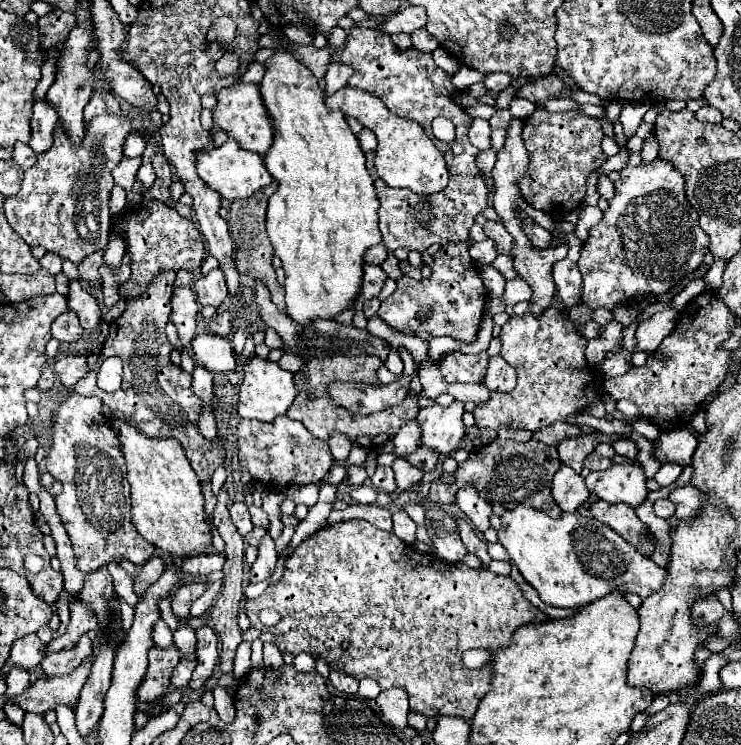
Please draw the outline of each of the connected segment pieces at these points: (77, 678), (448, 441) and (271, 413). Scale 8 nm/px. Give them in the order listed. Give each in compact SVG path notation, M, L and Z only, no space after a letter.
M86 658L72 674L68 676L60 676L60 678L40 678L36 680L26 692L22 692L22 696L18 696L18 700L12 700L12 702L18 702L18 706L24 710L24 712L34 712L34 714L44 714L52 708L56 708L56 704L68 704L68 706L74 706L76 700L78 700L78 694L82 690L82 684L86 682L86 676L90 672L90 658Z
M458 400L450 406L432 404L422 408L416 418L422 428L422 444L434 448L440 458L446 458L450 452L458 450L466 434L462 414L464 404Z
M250 358L244 366L244 378L240 384L240 400L238 400L238 416L254 418L260 422L272 422L276 416L286 414L288 406L294 402L298 390L294 388L294 374L282 370L278 362L270 362L266 358Z

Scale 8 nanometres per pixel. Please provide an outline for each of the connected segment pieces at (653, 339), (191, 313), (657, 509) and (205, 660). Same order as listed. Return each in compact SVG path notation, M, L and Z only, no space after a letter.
M668 308L664 312L656 312L648 320L642 320L636 330L636 350L642 352L654 352L662 344L662 340L674 330L678 312L674 308Z
M176 286L172 296L172 316L170 320L178 328L178 336L184 344L184 352L190 352L190 342L196 332L198 302L190 286Z
M656 500L654 502L654 514L656 516L660 516L660 518L664 518L664 520L668 520L672 514L674 514L674 506L672 506L672 502L670 500Z
M204 626L200 630L196 630L196 668L194 674L188 682L188 690L200 690L206 680L212 676L212 670L218 662L218 638L214 634L212 628Z

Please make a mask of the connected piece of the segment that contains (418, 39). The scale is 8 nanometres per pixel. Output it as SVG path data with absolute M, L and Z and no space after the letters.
M416 30L412 34L412 46L420 52L434 52L438 48L438 40L428 34L428 30Z

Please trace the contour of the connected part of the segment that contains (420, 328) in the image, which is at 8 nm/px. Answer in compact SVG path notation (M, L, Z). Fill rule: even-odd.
M470 240L466 242L450 242L442 246L434 254L434 262L430 264L432 276L414 280L402 276L396 280L396 290L388 298L382 300L378 316L386 320L386 324L402 334L418 336L420 340L428 342L436 336L450 336L460 342L474 342L480 320L484 316L486 306L486 288L478 276L478 268L472 262L470 254Z

